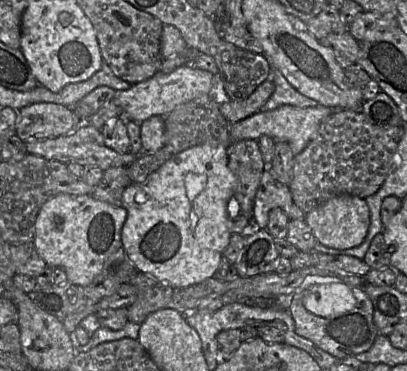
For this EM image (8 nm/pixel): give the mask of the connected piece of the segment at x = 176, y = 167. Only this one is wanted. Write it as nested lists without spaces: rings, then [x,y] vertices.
[[[205,143],[183,150],[168,159],[160,168],[150,174],[144,182],[130,183],[123,192],[120,204],[127,211],[127,217],[121,229],[121,242],[122,247],[136,270],[174,287],[187,287],[213,277],[220,265],[221,259],[224,256],[224,250],[227,248],[232,235],[228,227],[228,208],[229,202],[235,201],[235,193],[236,176],[228,166],[228,146],[222,144]]]

